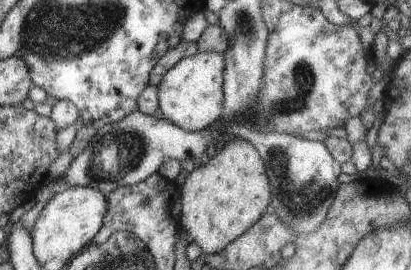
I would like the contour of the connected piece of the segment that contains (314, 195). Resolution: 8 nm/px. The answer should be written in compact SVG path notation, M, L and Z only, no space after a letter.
M243 124L229 125L223 129L228 132L228 136L249 141L263 161L272 191L264 213L275 213L281 223L295 231L295 235L313 233L323 223L333 203L338 185L337 175L341 173L340 165L331 157L327 147L319 141L301 139L299 136L253 131Z

